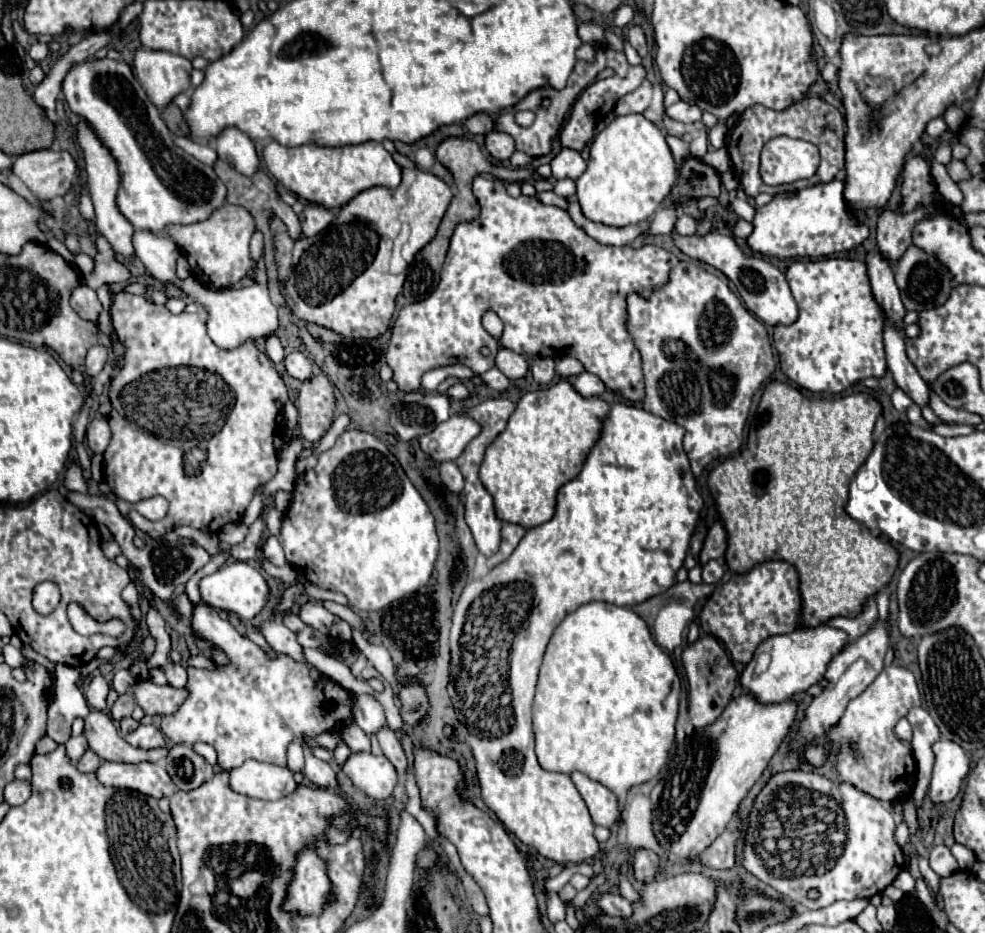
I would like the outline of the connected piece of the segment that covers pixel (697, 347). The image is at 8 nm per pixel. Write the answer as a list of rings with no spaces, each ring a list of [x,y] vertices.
[[[680,261],[674,269],[672,269],[672,275],[670,275],[670,281],[668,285],[664,285],[662,289],[656,289],[650,299],[642,299],[638,297],[636,293],[632,293],[628,297],[628,329],[634,337],[634,343],[642,355],[642,363],[644,363],[644,381],[646,381],[646,399],[642,403],[642,407],[648,411],[648,413],[654,413],[666,421],[674,421],[678,425],[682,425],[686,429],[686,435],[684,435],[684,451],[690,459],[690,465],[692,465],[692,473],[696,477],[700,477],[702,469],[712,463],[714,459],[718,457],[728,457],[730,453],[738,451],[740,445],[742,445],[742,429],[744,429],[744,423],[746,423],[746,417],[748,417],[748,409],[750,409],[750,403],[752,403],[752,397],[754,393],[760,389],[760,385],[764,381],[768,380],[768,377],[774,373],[776,369],[776,363],[774,363],[774,355],[772,355],[772,345],[770,345],[770,339],[768,339],[768,331],[764,327],[762,321],[758,321],[744,305],[742,301],[730,291],[730,287],[718,279],[716,275],[696,267],[694,263],[688,263],[688,261]]]

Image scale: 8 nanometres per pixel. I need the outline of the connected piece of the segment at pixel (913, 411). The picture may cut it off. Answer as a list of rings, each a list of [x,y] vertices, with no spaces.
[[[912,403],[912,405],[906,409],[906,417],[908,417],[908,421],[914,423],[914,425],[924,427],[924,429],[930,429],[930,425],[924,421],[924,417],[922,417],[922,413],[920,413],[920,409],[918,409],[916,403]]]

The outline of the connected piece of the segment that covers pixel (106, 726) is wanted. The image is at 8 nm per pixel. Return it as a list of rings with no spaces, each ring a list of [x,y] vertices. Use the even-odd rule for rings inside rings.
[[[92,709],[88,719],[84,719],[84,737],[88,739],[90,751],[94,751],[104,761],[122,761],[122,763],[140,763],[150,761],[156,763],[166,757],[168,749],[134,749],[120,737],[112,719],[106,717],[102,711]]]

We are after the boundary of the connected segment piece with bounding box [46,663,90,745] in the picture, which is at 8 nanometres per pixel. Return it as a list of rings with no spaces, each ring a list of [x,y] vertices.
[[[56,665],[54,671],[54,699],[48,707],[48,729],[46,735],[58,745],[70,739],[70,727],[76,717],[88,715],[88,703],[82,691],[76,687],[80,669],[70,665]]]

